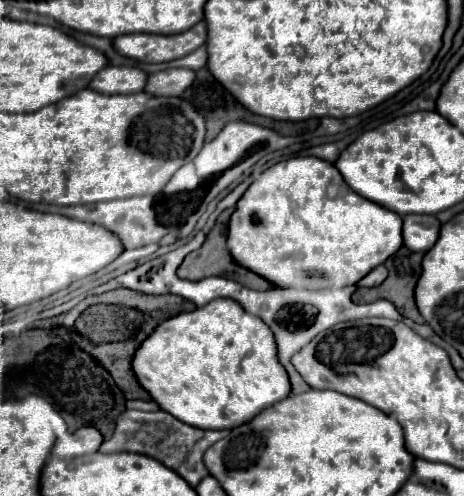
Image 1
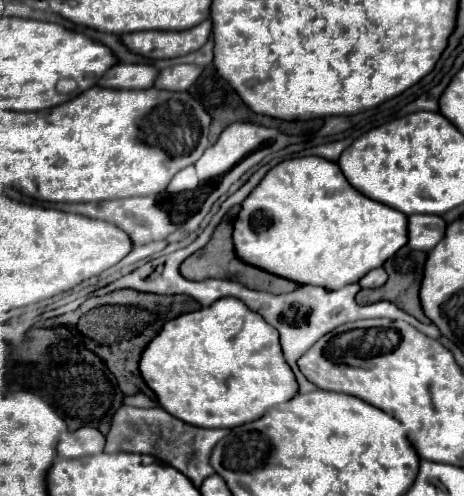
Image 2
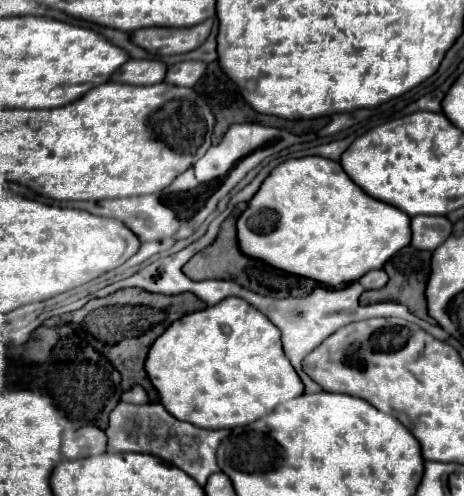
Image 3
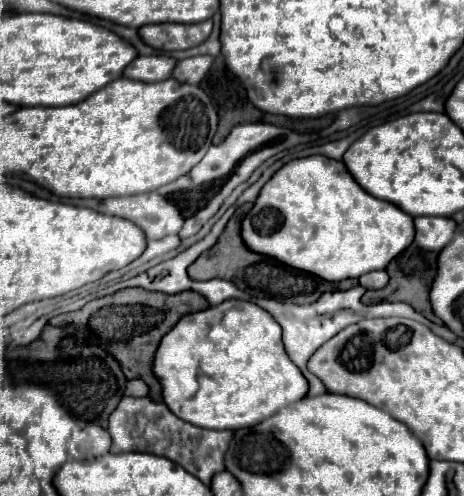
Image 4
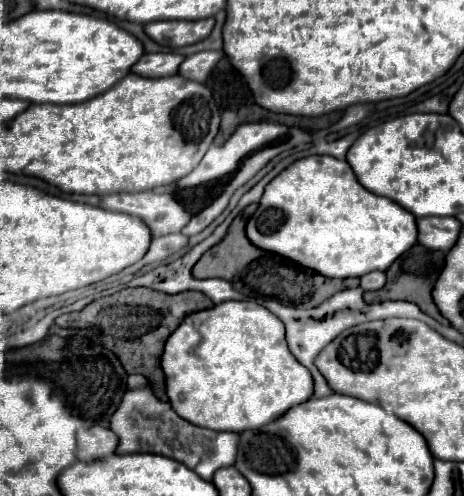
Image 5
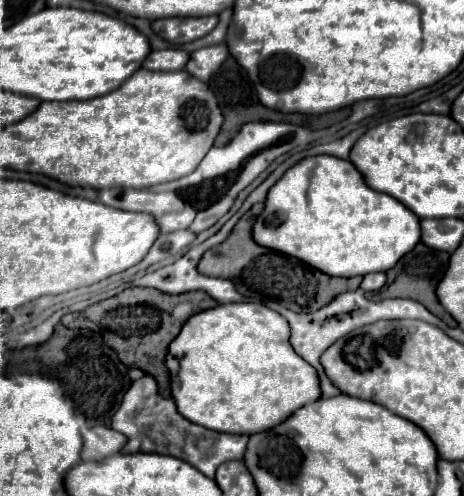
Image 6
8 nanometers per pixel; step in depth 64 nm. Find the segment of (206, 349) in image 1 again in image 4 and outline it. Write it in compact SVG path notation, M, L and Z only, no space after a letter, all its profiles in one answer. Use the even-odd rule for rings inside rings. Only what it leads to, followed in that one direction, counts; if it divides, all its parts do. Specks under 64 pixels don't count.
M226 300L218 306L182 316L160 342L154 372L162 384L164 402L172 412L190 424L210 430L236 430L260 424L260 420L274 416L286 404L308 394L308 380L284 350L280 324L264 308L246 300Z

